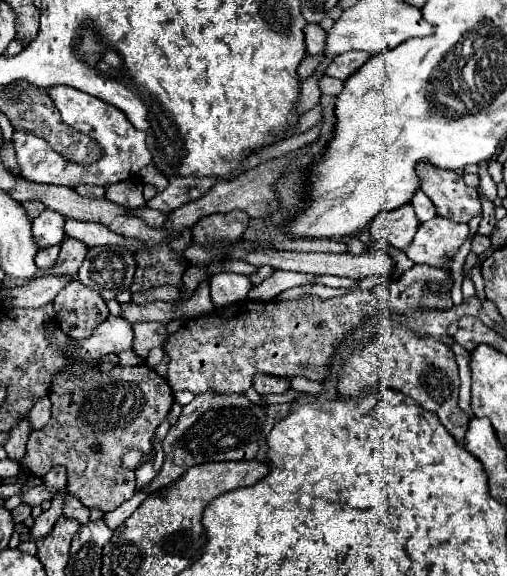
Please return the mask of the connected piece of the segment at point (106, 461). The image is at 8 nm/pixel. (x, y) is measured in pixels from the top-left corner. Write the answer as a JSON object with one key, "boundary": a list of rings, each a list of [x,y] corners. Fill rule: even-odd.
{"boundary":[[[51,329],[47,337],[63,349],[67,363],[51,379],[49,399],[53,413],[43,429],[35,429],[29,435],[21,469],[33,477],[45,477],[53,465],[65,465],[69,469],[69,493],[81,499],[85,507],[99,507],[103,513],[109,513],[135,493],[135,471],[121,467],[125,447],[141,449],[145,453],[143,461],[153,457],[151,439],[173,405],[173,391],[169,383],[147,365],[117,365],[103,373],[97,365],[83,361],[83,373],[69,373],[67,369],[77,363],[77,359],[71,357],[73,339],[61,329]]]}

